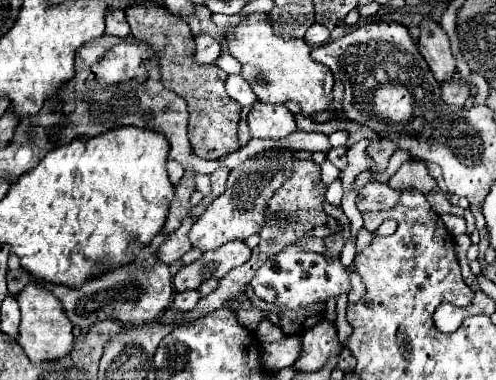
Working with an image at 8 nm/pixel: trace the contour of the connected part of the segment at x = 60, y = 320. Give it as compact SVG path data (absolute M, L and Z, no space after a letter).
M28 283L20 293L18 293L18 305L22 311L22 321L20 321L20 331L18 331L18 343L28 355L32 363L38 361L52 361L68 355L72 351L72 323L68 315L64 313L64 307L60 299L56 299L48 289L40 287L38 283Z

